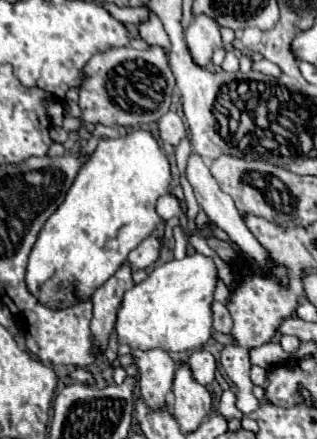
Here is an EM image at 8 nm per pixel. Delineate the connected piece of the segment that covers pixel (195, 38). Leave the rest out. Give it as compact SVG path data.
M196 16L192 24L186 28L186 46L190 50L192 60L206 68L212 60L214 50L218 50L222 44L218 24L210 16Z

